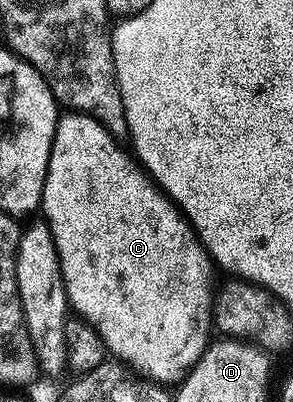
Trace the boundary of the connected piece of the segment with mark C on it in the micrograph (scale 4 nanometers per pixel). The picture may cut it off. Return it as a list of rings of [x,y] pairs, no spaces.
[[[78,112],[64,113],[59,119],[53,136],[49,168],[45,176],[41,214],[44,214],[42,217],[50,228],[56,244],[61,276],[67,289],[67,301],[70,309],[74,313],[76,310],[79,313],[76,315],[82,321],[94,326],[95,331],[101,336],[103,345],[118,361],[130,366],[142,377],[150,378],[153,382],[175,384],[187,377],[188,372],[195,367],[197,360],[206,352],[209,345],[207,333],[212,333],[213,330],[213,285],[211,286],[213,266],[209,261],[207,251],[203,249],[194,230],[191,229],[191,223],[179,213],[179,207],[140,169],[136,159],[128,151],[127,155],[119,146],[122,145],[92,115]]]

